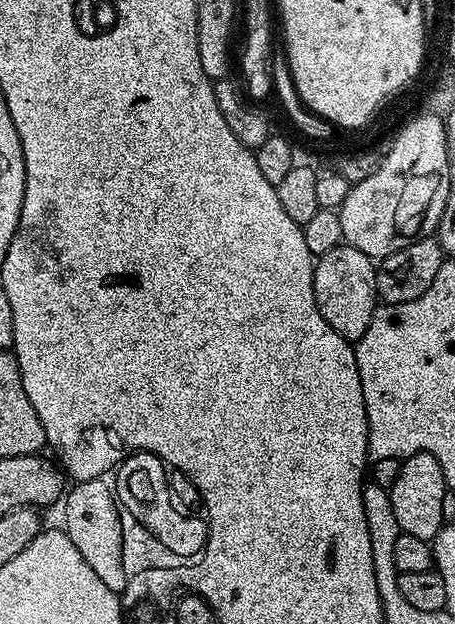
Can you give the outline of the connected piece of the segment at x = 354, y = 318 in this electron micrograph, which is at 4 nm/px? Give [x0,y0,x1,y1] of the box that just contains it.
[313,244,379,344]

